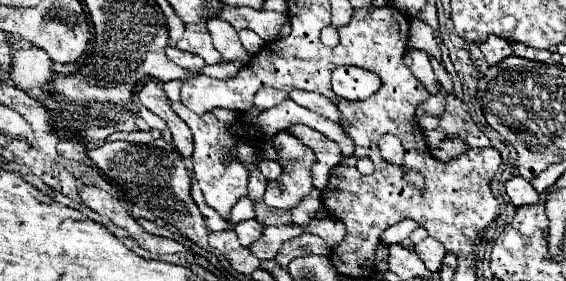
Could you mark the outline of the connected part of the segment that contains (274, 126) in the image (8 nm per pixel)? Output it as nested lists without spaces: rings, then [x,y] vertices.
[[[291,99],[283,101],[277,107],[265,109],[251,123],[265,137],[273,137],[279,131],[285,131],[287,127],[291,127],[295,123],[303,123],[303,125],[309,125],[309,127],[321,131],[329,139],[333,139],[343,149],[343,155],[349,155],[349,151],[353,149],[353,143],[349,143],[349,137],[343,133],[343,129],[339,127],[339,123],[335,123],[331,119],[325,119],[325,117],[321,117],[321,115],[317,115],[317,113],[313,113],[313,111],[297,105],[297,103],[293,103]]]

